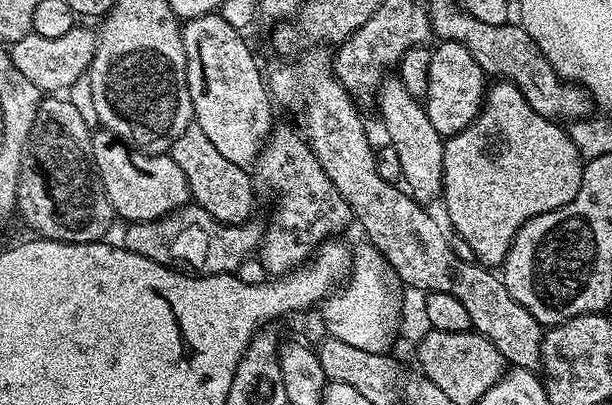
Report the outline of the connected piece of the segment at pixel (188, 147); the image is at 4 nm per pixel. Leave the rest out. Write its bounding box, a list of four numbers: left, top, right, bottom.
[170,124,253,226]

